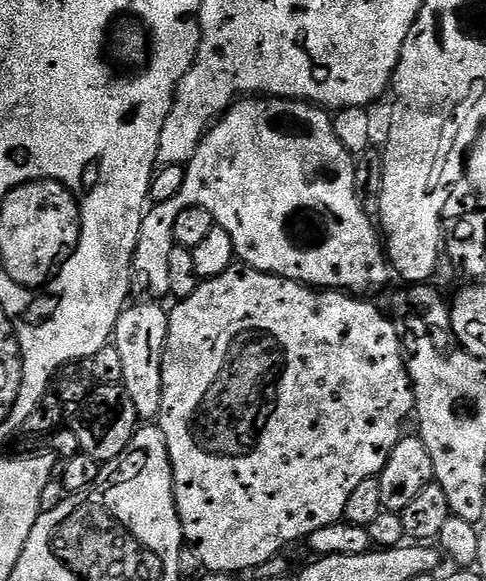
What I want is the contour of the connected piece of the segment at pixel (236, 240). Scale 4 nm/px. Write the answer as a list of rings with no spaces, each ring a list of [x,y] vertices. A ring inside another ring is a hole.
[[[242,98],[231,104],[230,109],[207,132],[206,137],[200,142],[196,154],[190,163],[185,165],[184,186],[180,186],[179,192],[168,202],[147,207],[146,215],[142,217],[140,226],[140,238],[136,242],[134,251],[134,267],[132,269],[132,288],[135,293],[143,292],[146,298],[164,298],[170,296],[168,286],[168,254],[172,254],[175,248],[172,226],[176,226],[176,217],[184,214],[189,208],[203,208],[208,214],[214,216],[214,223],[219,228],[228,230],[228,238],[232,238],[235,257],[245,267],[255,268],[261,272],[267,272],[269,276],[282,276],[286,280],[295,280],[298,284],[304,284],[319,290],[341,290],[347,294],[353,294],[359,298],[369,297],[369,292],[378,292],[392,277],[392,265],[386,259],[386,250],[383,237],[376,227],[375,221],[364,210],[358,201],[356,194],[356,178],[354,177],[355,157],[344,146],[340,146],[340,138],[334,133],[334,121],[327,109],[311,104],[304,100],[280,100],[277,98]]]

